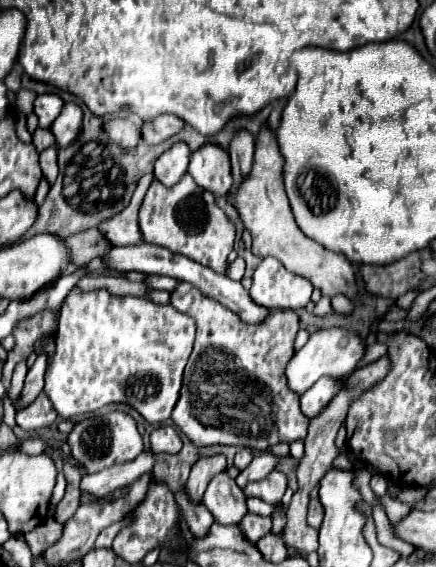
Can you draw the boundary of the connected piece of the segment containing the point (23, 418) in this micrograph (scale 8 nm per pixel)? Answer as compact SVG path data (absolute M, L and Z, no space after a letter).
M42 391L30 407L16 413L16 423L18 423L18 427L22 427L26 431L36 431L42 427L50 427L56 421L56 417L58 417L56 409L52 407L50 399Z

